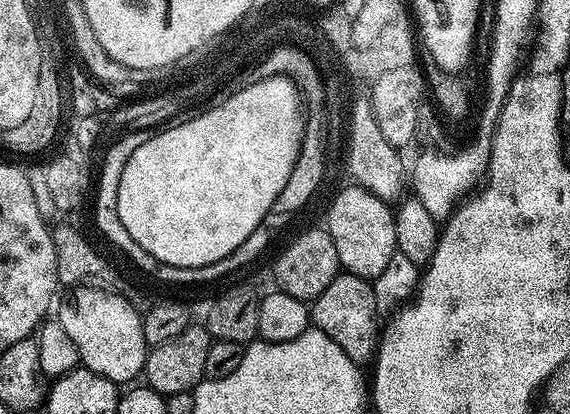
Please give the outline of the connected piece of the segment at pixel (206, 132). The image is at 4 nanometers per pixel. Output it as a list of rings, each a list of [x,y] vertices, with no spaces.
[[[284,80],[257,82],[255,88],[245,88],[237,94],[233,94],[228,101],[223,102],[213,109],[202,111],[191,119],[180,119],[178,122],[167,126],[163,133],[151,135],[143,146],[137,146],[127,162],[121,174],[120,186],[117,190],[117,210],[120,212],[121,222],[137,245],[148,251],[153,258],[162,264],[173,267],[199,268],[209,266],[226,255],[233,253],[254,231],[264,223],[266,216],[272,215],[271,207],[277,196],[285,188],[289,181],[289,174],[293,174],[293,166],[299,157],[299,148],[303,144],[304,130],[297,125],[297,114],[301,107],[299,92],[296,85]]]

